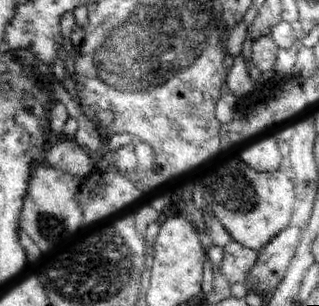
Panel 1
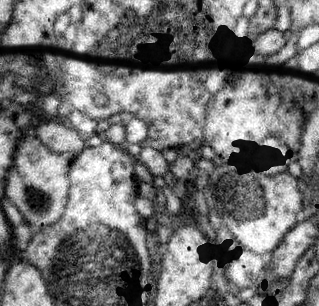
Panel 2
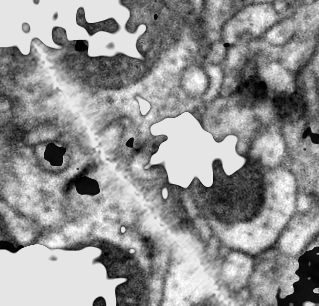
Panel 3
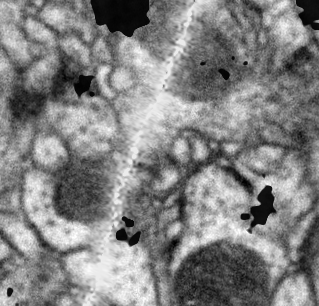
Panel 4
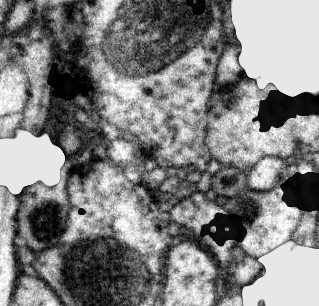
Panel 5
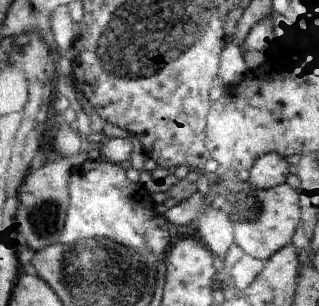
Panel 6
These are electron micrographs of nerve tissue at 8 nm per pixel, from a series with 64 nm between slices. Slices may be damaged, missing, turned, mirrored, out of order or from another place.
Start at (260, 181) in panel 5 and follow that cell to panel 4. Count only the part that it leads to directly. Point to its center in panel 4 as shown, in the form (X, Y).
(48, 152)

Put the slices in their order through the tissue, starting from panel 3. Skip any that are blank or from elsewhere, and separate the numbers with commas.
3, 4, 2, 1, 6, 5

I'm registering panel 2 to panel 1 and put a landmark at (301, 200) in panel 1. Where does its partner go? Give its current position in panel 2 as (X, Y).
(306, 203)

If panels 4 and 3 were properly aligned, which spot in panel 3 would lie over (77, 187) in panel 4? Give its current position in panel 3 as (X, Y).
(240, 189)

